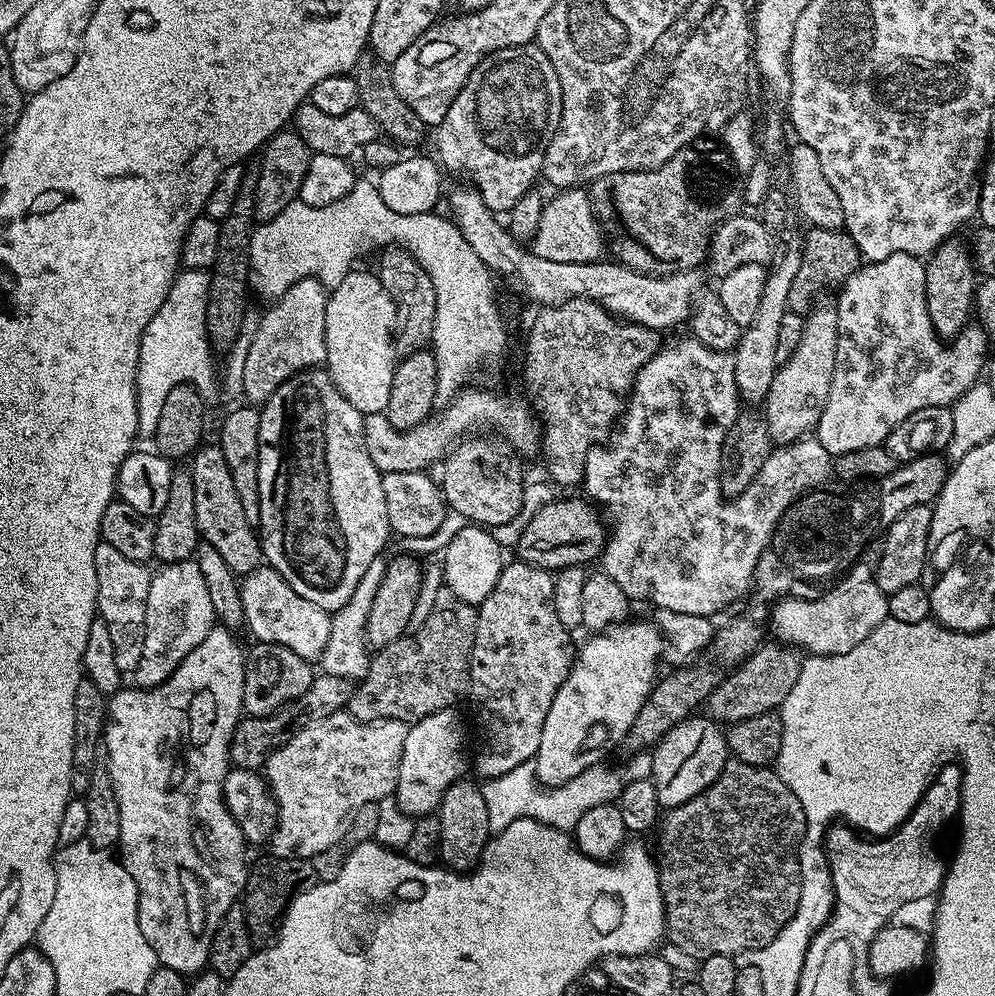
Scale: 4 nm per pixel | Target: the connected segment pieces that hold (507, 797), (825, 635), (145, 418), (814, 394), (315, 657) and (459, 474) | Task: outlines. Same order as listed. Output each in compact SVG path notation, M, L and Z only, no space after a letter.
M529 762L522 766L514 766L510 774L502 774L496 780L484 780L482 787L486 798L489 829L493 833L500 832L511 820L517 820L523 816L528 816L532 820L541 820L551 828L575 829L578 818L582 818L582 814L586 814L590 806L598 803L596 774L598 774L596 768L587 768L582 770L582 774L578 774L578 778L566 782L560 788L539 788L536 765Z
M875 580L849 582L845 588L836 582L830 588L817 600L781 599L772 616L775 639L797 649L805 648L805 653L814 656L846 654L846 650L858 646L862 638L871 634L883 620L889 619L888 596Z
M193 268L181 271L170 286L166 302L150 318L140 339L140 368L136 372L136 396L140 399L139 435L155 437L158 417L166 394L179 384L191 384L201 396L211 398L216 392L216 366L212 356L211 339L204 325L204 315L209 300L207 271L199 272Z
M813 307L804 316L802 338L788 360L777 367L774 382L770 382L768 397L762 405L762 415L768 424L773 445L783 446L801 440L815 429L822 418L826 398L830 398L830 382L838 358L838 318L835 307Z
M261 566L243 577L240 593L247 631L256 635L262 644L281 644L286 650L294 650L303 660L319 661L330 639L332 617L322 606L306 602L298 590L294 590L274 569Z
M469 435L467 438L461 439L443 461L444 477L439 477L438 483L444 492L444 501L448 503L451 511L462 514L465 521L476 526L483 526L491 530L500 524L510 522L510 518L514 518L522 506L522 494L526 483L524 468L520 463L522 460L516 449L499 435Z

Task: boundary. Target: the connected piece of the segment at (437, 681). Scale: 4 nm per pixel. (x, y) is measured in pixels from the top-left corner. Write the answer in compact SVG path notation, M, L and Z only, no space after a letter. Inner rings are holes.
M447 586L440 588L438 602L434 602L434 610L430 612L430 618L421 628L417 632L398 637L371 657L368 673L353 687L346 711L360 722L400 720L403 724L411 726L430 714L455 709L455 704L463 696L465 699L470 692L476 614L477 609L473 605L459 600Z

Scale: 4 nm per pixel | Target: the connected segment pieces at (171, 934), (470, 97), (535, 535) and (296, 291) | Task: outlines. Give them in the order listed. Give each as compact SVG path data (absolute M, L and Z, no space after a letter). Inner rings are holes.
M215 626L202 643L178 665L172 672L172 676L156 688L137 686L127 688L124 686L119 691L113 692L106 704L106 719L102 733L102 748L106 753L106 760L108 756L106 771L112 780L114 794L118 798L118 814L120 815L118 859L126 866L130 878L134 878L134 886L138 886L138 926L142 926L142 934L146 934L146 942L150 942L157 961L163 967L174 970L185 978L195 977L209 967L210 946L220 925L220 919L243 897L244 884L248 881L250 871L247 852L249 849L246 847L244 835L238 822L234 822L224 801L224 783L230 767L228 759L230 742L244 712L244 658L246 652L243 647L240 649L239 642L232 636L235 635L229 629Z
M480 64L470 74L466 86L462 86L458 98L454 98L450 110L446 110L446 118L442 118L442 122L435 125L437 152L435 155L447 171L449 168L452 172L465 172L466 175L472 176L473 182L471 181L471 183L474 185L475 191L480 193L490 211L497 214L508 214L514 204L518 202L518 198L522 198L522 194L526 194L537 183L544 167L544 156L530 154L526 158L514 158L508 162L492 160L492 152L488 150L488 146L482 144L484 142L482 134L480 134L480 130L476 130L474 94L478 94L482 76L484 76L484 68Z
M553 498L546 506L542 506L542 510L530 518L526 530L522 530L522 538L514 549L515 555L526 564L549 570L584 566L587 560L595 556L597 559L604 550L606 524L601 513L587 499L579 499Z
M316 277L302 278L302 282L294 282L286 294L282 294L271 305L272 308L260 320L252 341L247 341L245 364L239 376L239 383L244 383L244 392L252 400L263 402L271 398L274 390L282 386L282 382L289 380L296 372L305 372L308 368L318 368L324 364L326 358L326 306L328 292Z

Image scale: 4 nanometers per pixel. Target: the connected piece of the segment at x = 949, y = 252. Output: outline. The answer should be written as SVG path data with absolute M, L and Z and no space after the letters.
M949 238L940 243L923 265L926 306L932 331L941 338L956 337L962 329L969 327L974 316L978 269L973 261L973 249L956 239Z

